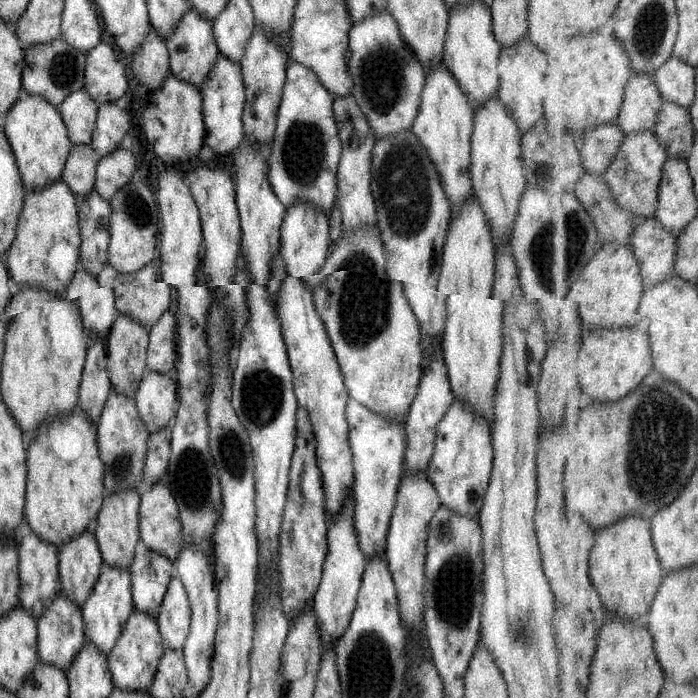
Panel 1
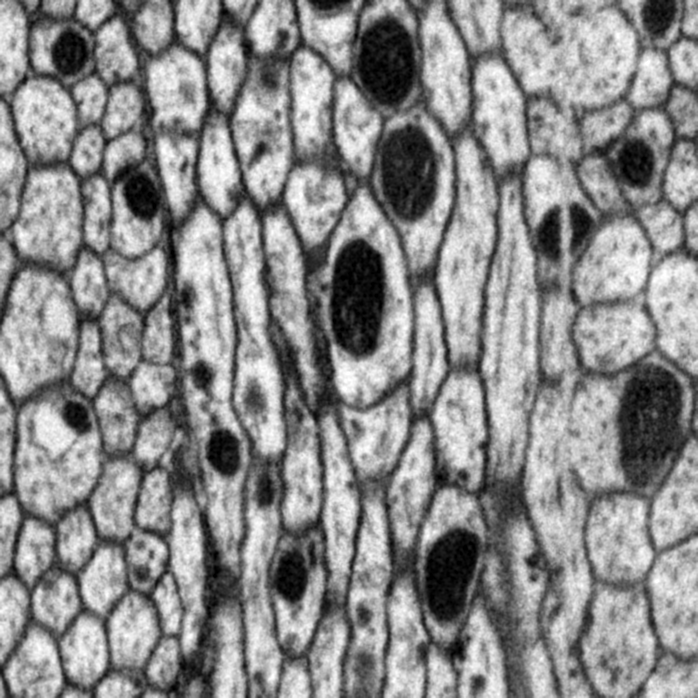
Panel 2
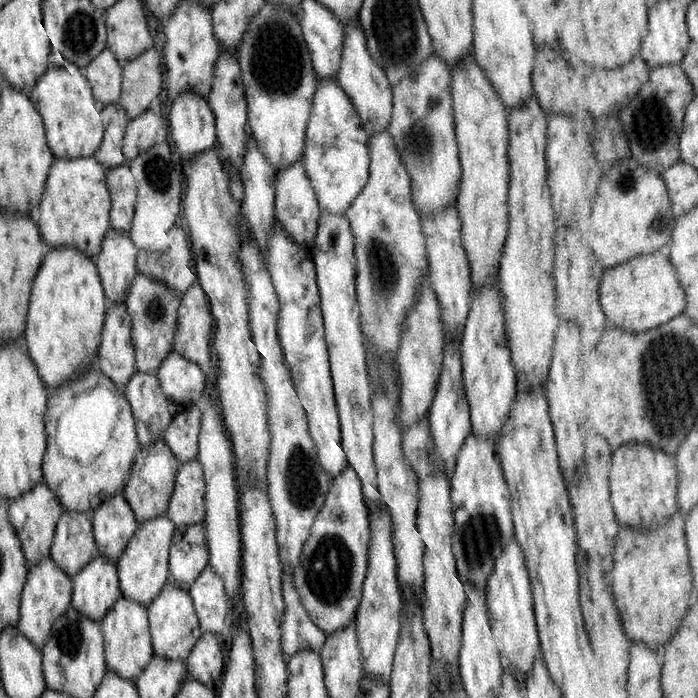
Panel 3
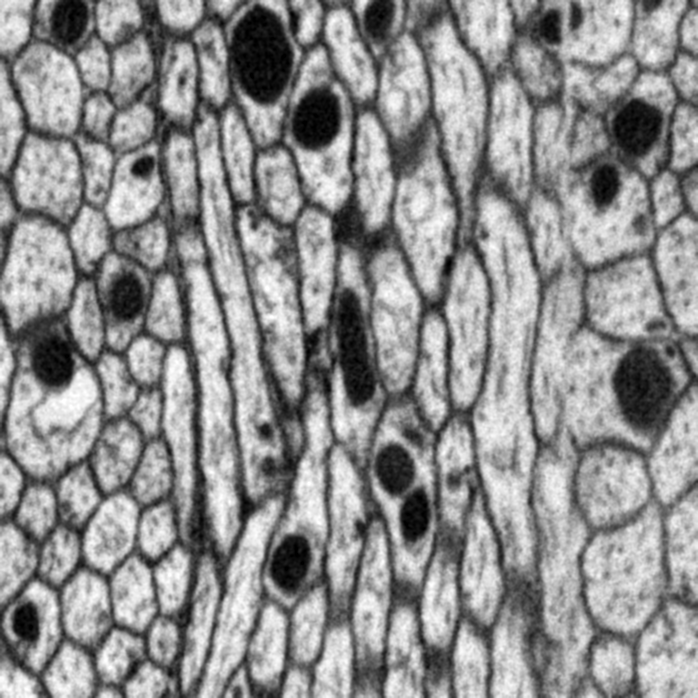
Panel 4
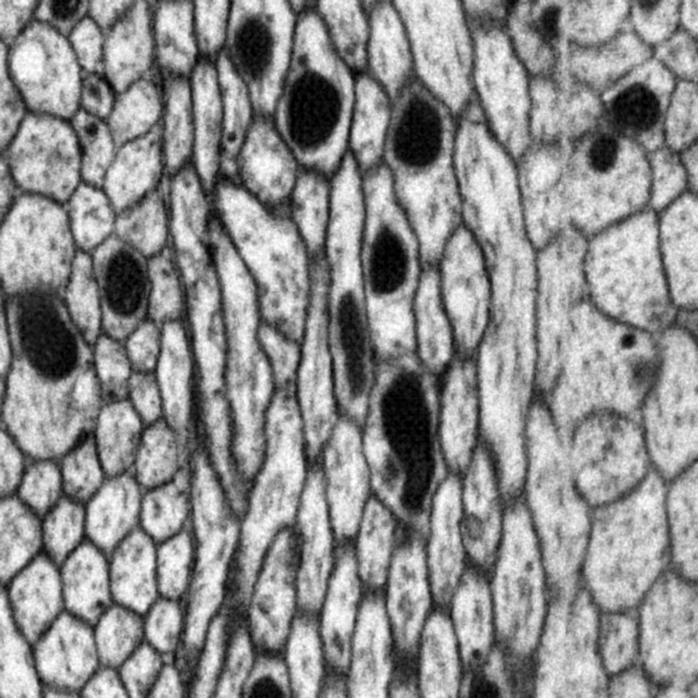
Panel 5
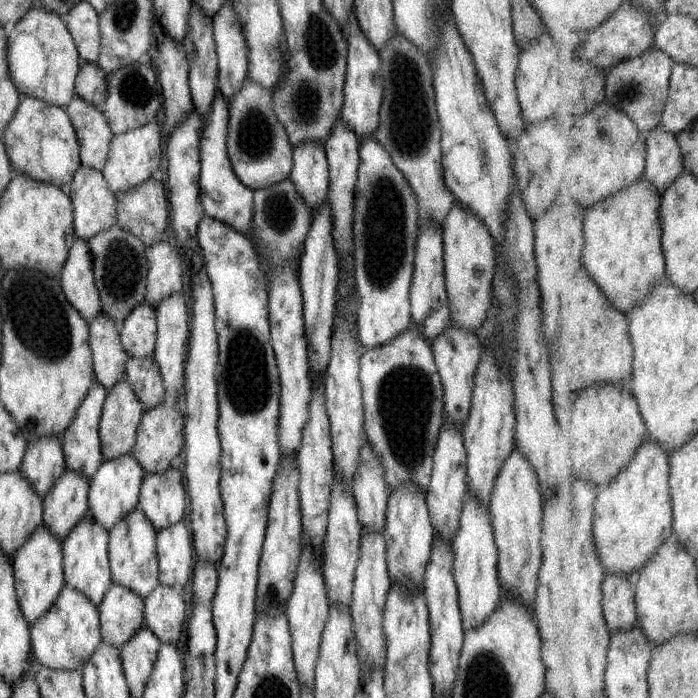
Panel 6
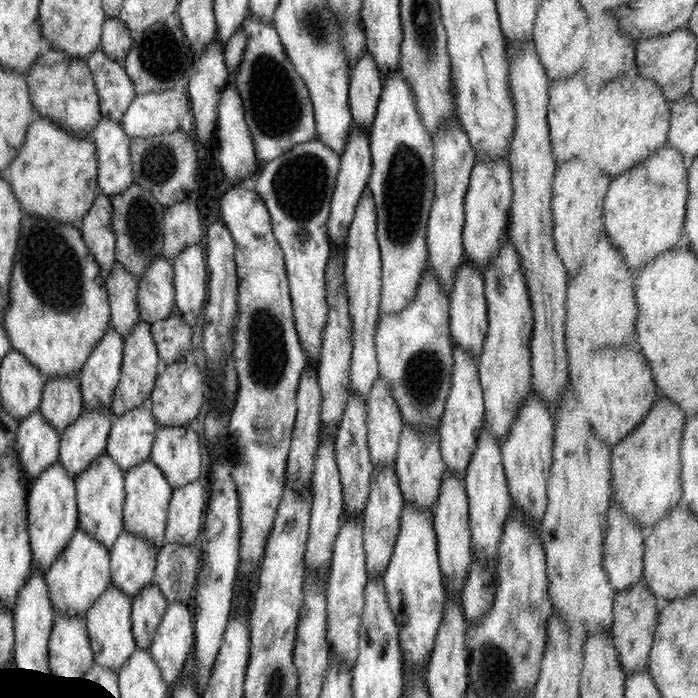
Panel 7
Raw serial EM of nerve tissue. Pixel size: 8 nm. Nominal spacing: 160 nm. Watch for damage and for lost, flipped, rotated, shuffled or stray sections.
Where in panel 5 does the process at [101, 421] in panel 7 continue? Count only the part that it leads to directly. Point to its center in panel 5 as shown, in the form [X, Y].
[62, 529]

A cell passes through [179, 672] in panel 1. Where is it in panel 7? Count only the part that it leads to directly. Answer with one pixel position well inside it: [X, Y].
[176, 566]

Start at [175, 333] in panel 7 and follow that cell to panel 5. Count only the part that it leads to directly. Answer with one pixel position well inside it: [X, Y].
[143, 392]

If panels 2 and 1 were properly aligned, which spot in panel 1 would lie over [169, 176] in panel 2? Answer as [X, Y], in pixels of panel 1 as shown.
[163, 176]

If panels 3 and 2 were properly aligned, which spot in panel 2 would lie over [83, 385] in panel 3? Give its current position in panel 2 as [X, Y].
[51, 376]

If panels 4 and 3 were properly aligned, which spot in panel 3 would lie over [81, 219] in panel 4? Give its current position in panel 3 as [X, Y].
[107, 227]

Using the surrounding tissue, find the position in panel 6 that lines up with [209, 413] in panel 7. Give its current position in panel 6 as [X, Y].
[192, 441]

